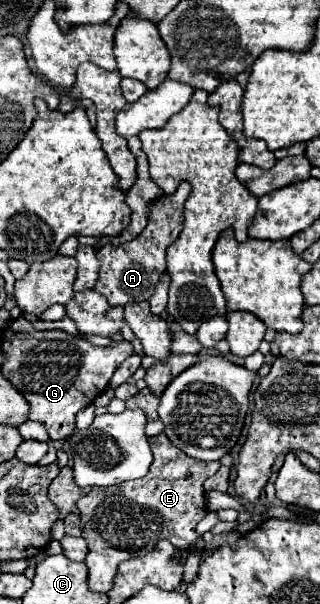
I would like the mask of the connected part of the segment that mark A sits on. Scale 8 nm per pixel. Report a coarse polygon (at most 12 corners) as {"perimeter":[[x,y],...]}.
{"perimeter":[[189,182],[155,200],[131,242],[97,250],[111,306],[149,300],[181,234]]}

